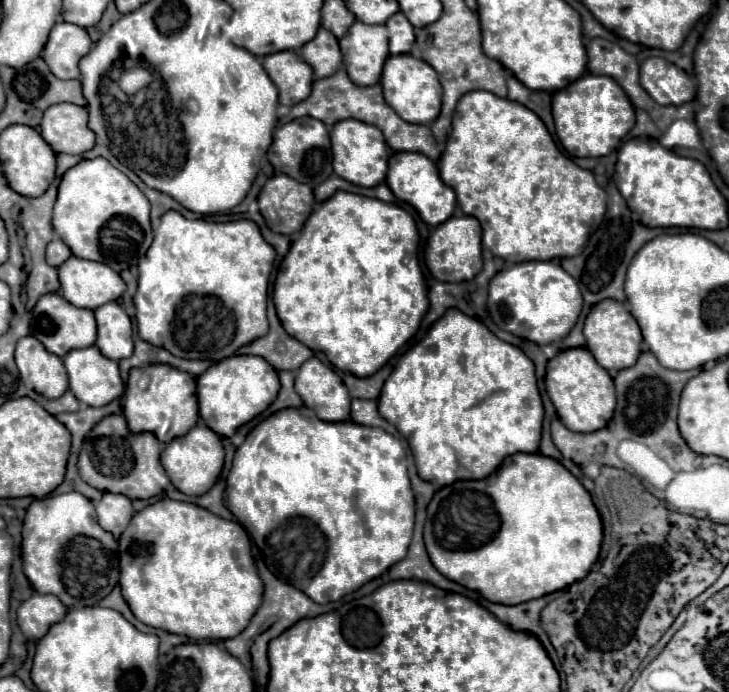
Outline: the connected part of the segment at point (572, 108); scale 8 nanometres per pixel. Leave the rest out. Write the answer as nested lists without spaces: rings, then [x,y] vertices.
[[[583,74],[567,88],[557,90],[551,102],[555,132],[571,156],[607,156],[635,124],[635,108],[627,94],[609,76]]]

